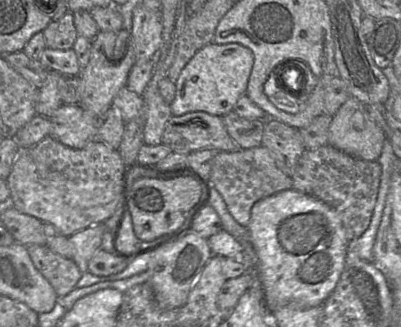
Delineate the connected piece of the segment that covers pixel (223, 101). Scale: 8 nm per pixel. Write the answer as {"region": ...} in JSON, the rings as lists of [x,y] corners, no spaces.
{"region":[[[209,43],[200,49],[186,64],[177,81],[176,95],[170,108],[173,116],[202,111],[221,116],[231,112],[238,99],[246,94],[254,64],[253,52],[239,44]]]}

